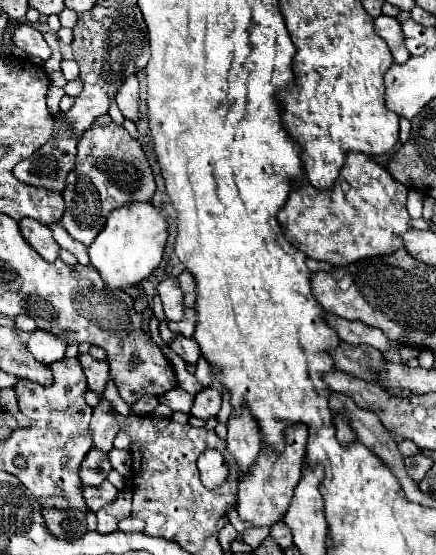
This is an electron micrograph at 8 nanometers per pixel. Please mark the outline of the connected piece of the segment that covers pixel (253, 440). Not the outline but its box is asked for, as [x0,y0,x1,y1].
[228,408,262,476]

